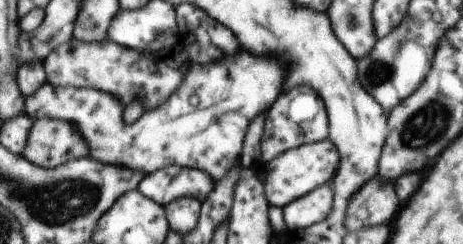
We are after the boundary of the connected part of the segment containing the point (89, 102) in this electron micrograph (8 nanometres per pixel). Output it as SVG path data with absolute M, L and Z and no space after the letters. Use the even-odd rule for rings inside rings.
M239 51L235 55L221 57L215 63L207 65L191 65L185 74L184 83L179 90L175 91L161 107L155 107L151 111L144 111L139 121L129 125L124 120L124 109L121 100L116 95L97 88L78 88L75 86L57 86L46 81L26 100L24 113L31 116L33 121L37 119L65 119L71 121L80 129L85 139L90 144L90 157L109 165L119 167L133 167L133 171L151 172L167 167L179 165L191 169L204 171L213 184L221 179L234 168L240 168L240 158L243 156L244 139L249 129L249 123L269 111L277 97L281 94L283 77L287 75L285 63L275 57L263 57L253 55L247 51Z

